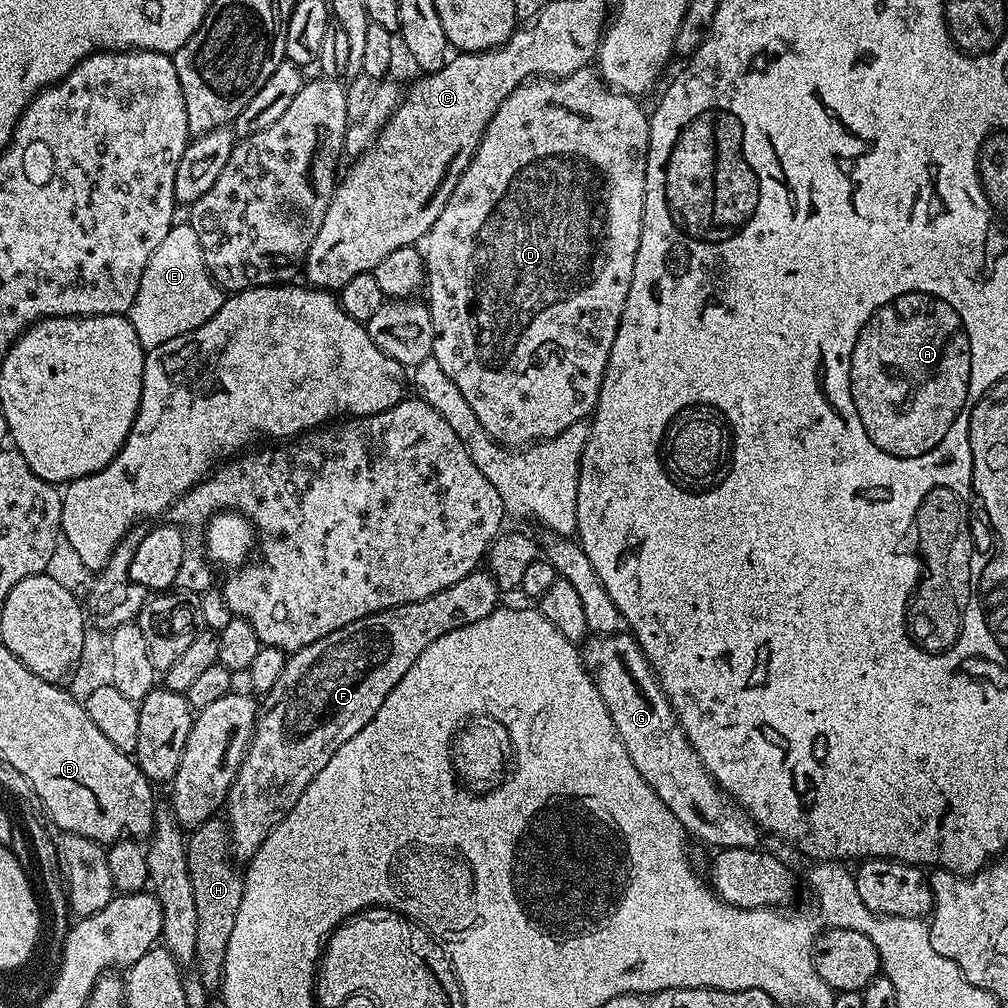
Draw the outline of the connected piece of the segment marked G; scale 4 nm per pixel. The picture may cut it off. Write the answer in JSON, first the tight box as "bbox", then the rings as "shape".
{"bbox":[582,631,761,849],"shape":[[[627,631],[616,636],[589,635],[582,644],[584,668],[598,686],[598,694],[602,694],[602,702],[606,702],[606,710],[610,710],[610,718],[614,722],[614,730],[618,730],[618,738],[622,738],[622,746],[626,746],[626,754],[630,754],[630,762],[634,762],[638,774],[646,778],[650,790],[658,794],[658,798],[678,818],[689,837],[701,840],[704,844],[713,844],[713,849],[721,848],[756,848],[759,845],[761,829],[756,827],[751,816],[729,798],[717,786],[711,774],[702,766],[694,746],[686,738],[682,726],[676,721],[676,712],[668,695],[662,690],[660,680],[653,672],[650,662],[644,657],[640,643]]]}

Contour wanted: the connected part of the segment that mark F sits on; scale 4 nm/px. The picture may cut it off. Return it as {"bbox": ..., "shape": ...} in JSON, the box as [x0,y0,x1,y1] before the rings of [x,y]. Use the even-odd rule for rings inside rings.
{"bbox":[226,570,501,858],"shape":[[[477,570],[454,582],[454,586],[438,590],[438,594],[430,598],[358,618],[358,622],[350,622],[350,626],[342,626],[326,634],[326,638],[318,638],[318,642],[310,642],[310,646],[302,646],[291,653],[285,659],[282,674],[278,674],[278,682],[263,693],[252,740],[228,791],[226,823],[233,857],[251,858],[259,850],[262,842],[266,842],[268,835],[296,805],[298,798],[302,798],[306,786],[310,786],[326,762],[334,758],[334,750],[338,750],[342,742],[354,738],[354,734],[358,734],[358,730],[362,730],[362,726],[366,726],[366,722],[378,714],[378,706],[386,702],[386,694],[398,686],[398,678],[402,678],[402,674],[414,666],[414,658],[418,658],[418,654],[422,654],[422,650],[426,650],[434,638],[442,638],[442,634],[455,628],[470,626],[470,622],[479,622],[500,603],[501,588],[495,578],[488,570]]]}

